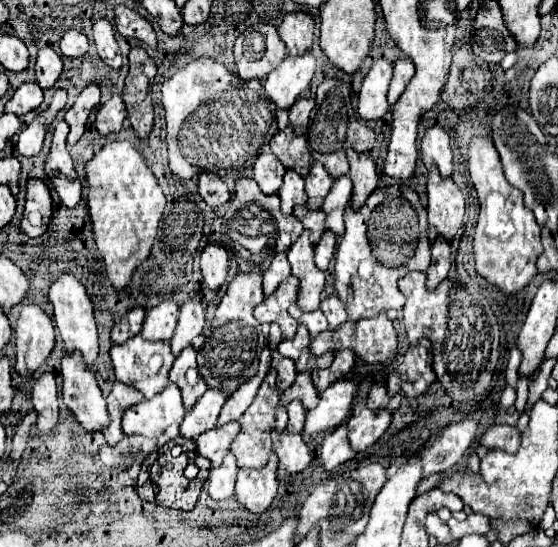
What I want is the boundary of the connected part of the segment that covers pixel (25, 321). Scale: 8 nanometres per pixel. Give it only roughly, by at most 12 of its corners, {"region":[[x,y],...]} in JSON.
{"region":[[22,305],[16,321],[16,373],[32,375],[50,357],[52,319]]}

